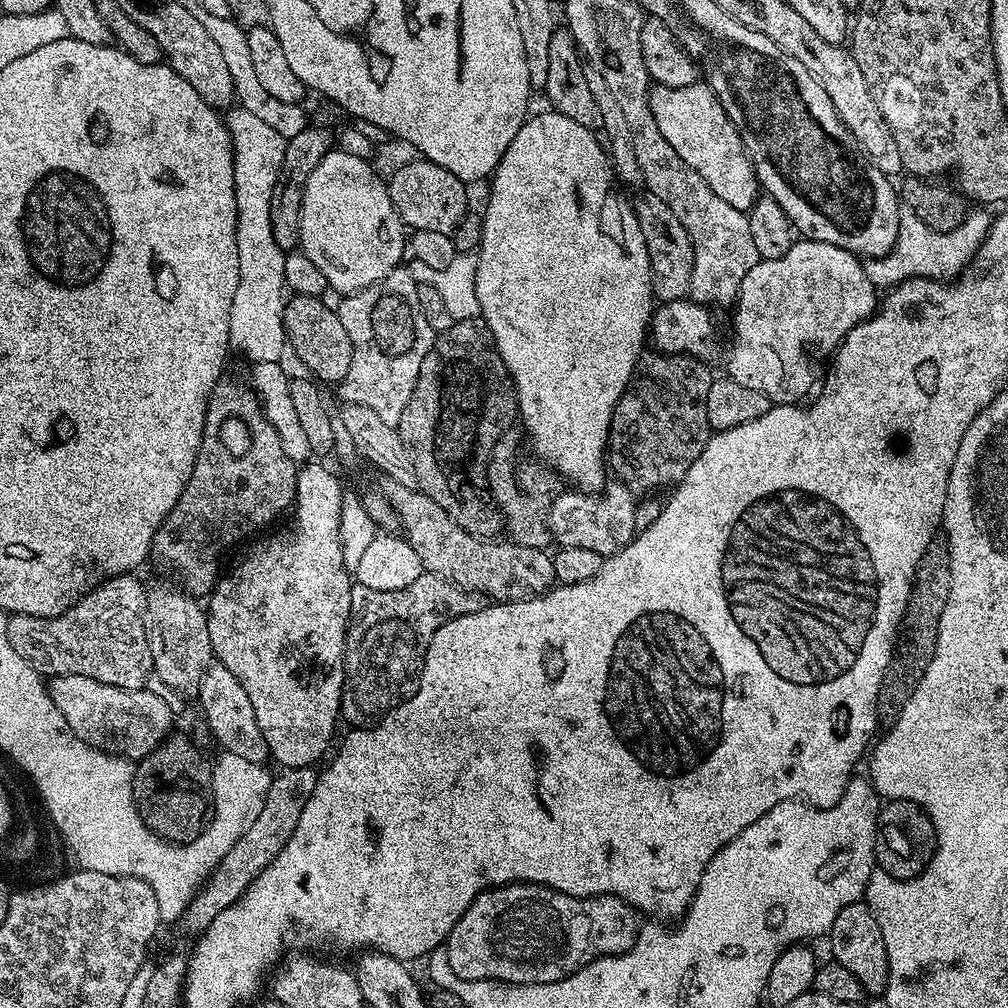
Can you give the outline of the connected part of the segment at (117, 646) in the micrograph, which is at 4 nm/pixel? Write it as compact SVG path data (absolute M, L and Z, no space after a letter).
M125 574L105 580L73 608L57 616L9 615L10 646L14 646L18 658L48 678L82 674L126 690L145 687L148 676L150 680L153 675L148 626L144 622L148 588L138 577Z

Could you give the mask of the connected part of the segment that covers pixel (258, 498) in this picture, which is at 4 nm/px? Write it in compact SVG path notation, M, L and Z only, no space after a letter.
M221 382L212 391L212 399L208 402L208 417L204 420L206 438L200 444L200 456L194 462L194 470L174 510L170 510L152 543L155 559L160 559L170 571L188 576L182 581L182 587L188 595L197 598L207 597L220 579L220 555L224 548L266 527L271 520L278 519L287 508L289 511L293 507L296 498L297 461L284 455L278 430L274 430L274 426L270 426L264 416L257 403L257 393L251 387L248 388Z

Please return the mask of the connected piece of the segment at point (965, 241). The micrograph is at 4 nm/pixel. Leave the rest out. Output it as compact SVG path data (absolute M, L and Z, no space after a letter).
M904 210L900 213L898 238L885 256L872 258L864 264L864 270L873 284L880 290L891 290L904 280L943 280L951 281L959 277L968 267L980 243L992 228L993 213L988 210L969 211L964 221L949 232L935 232L920 221L914 213Z

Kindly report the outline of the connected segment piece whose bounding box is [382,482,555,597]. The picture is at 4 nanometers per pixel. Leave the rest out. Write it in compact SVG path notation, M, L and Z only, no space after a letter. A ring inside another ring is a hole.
M388 482L382 492L388 497L388 503L396 509L399 527L404 527L404 539L414 546L414 554L418 554L422 566L429 572L439 573L448 568L462 584L501 597L529 596L531 592L547 587L548 581L555 576L552 557L545 549L522 546L519 542L507 544L504 538L470 534L462 530L462 526L458 526L458 522L454 522L454 518L450 518L450 514L446 514L438 502L434 502L434 498L416 488ZM540 576L548 576L548 580L540 584Z

